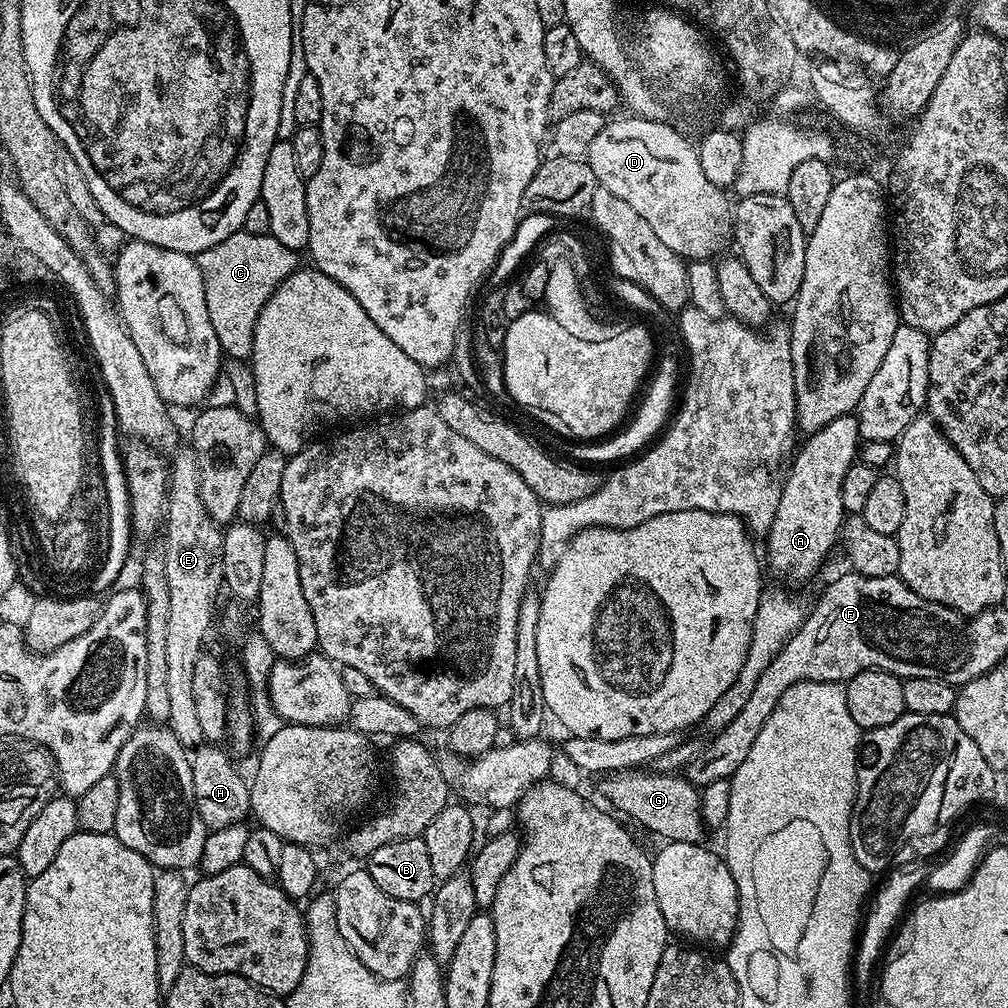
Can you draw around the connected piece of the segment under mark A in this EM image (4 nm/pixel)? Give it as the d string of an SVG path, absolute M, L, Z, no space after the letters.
M852 414L834 418L834 422L822 426L805 440L808 441L805 442L800 453L798 450L791 457L790 467L782 480L778 498L778 514L774 514L774 522L766 537L766 543L768 543L767 567L769 564L788 584L806 583L823 566L824 559L832 552L832 547L835 544L837 547L838 537L841 535L846 519L842 506L842 478L846 478L846 470L850 470L850 466L857 463L858 449L862 443L859 419Z

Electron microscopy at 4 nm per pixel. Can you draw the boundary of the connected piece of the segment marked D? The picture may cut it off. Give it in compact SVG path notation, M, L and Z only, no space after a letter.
M635 114L625 117L625 120L609 119L590 146L586 159L590 170L594 170L597 185L610 190L610 194L618 194L622 202L627 202L638 215L646 218L656 237L685 261L711 261L719 257L727 249L724 247L731 245L734 240L734 204L731 199L728 201L729 193L706 178L699 151L693 141L691 144L676 129L679 127Z

